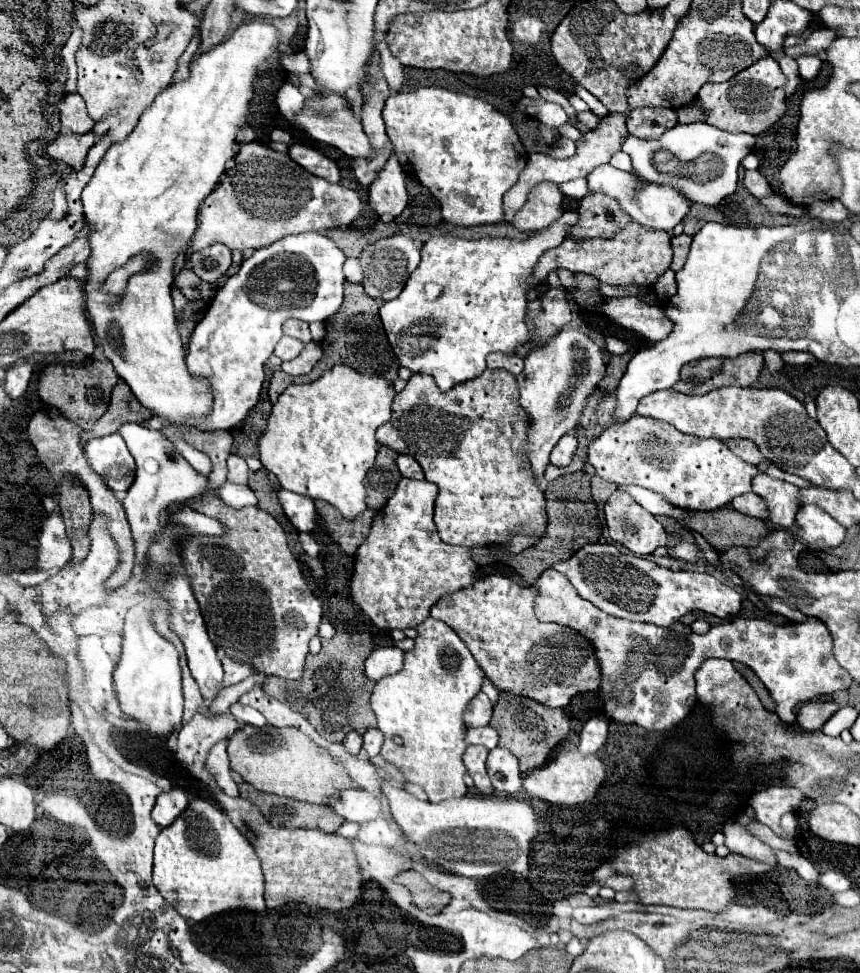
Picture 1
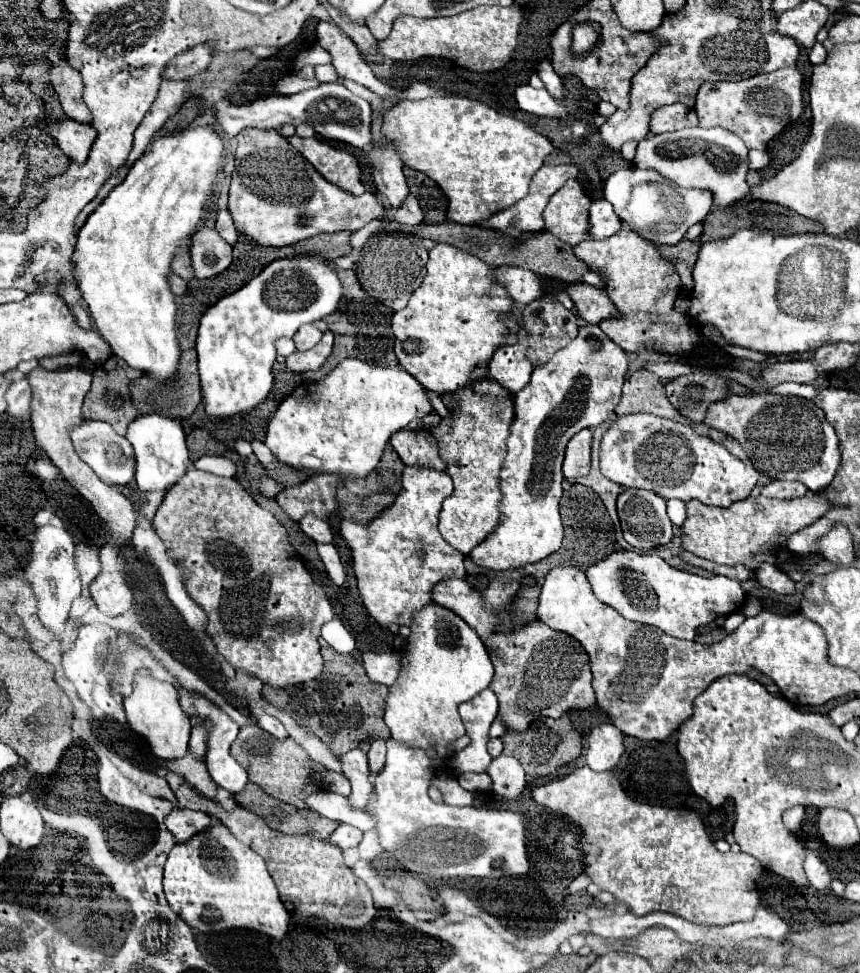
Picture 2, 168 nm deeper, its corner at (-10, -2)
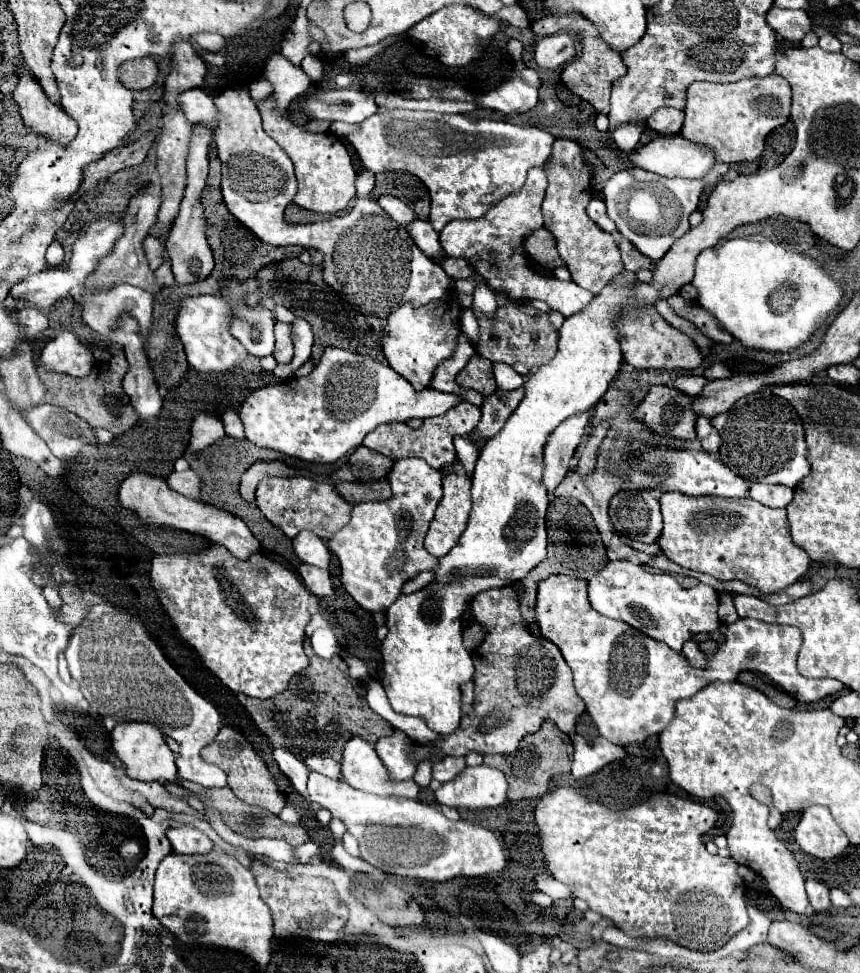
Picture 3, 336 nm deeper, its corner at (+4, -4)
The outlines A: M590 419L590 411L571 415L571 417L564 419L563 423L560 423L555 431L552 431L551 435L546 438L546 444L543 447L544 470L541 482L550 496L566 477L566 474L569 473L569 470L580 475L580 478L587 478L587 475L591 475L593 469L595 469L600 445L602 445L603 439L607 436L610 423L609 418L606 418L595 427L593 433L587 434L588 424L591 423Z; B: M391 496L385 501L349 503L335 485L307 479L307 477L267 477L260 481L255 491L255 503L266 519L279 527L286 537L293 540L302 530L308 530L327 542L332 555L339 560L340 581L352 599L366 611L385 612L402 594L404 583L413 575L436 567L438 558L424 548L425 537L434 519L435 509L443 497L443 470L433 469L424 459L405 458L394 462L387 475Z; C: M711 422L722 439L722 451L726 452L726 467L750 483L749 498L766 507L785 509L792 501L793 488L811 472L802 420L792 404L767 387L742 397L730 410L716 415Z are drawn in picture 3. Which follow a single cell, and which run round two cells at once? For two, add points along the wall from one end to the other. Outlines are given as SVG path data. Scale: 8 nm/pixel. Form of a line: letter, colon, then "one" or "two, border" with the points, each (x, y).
A: two, border (587, 434), (575, 449), (570, 461), (571, 469)
B: two, border (355, 504), (352, 507), (349, 519), (326, 541)
C: two, border (750, 483), (752, 481), (759, 481), (768, 484), (783, 484), (792, 488)

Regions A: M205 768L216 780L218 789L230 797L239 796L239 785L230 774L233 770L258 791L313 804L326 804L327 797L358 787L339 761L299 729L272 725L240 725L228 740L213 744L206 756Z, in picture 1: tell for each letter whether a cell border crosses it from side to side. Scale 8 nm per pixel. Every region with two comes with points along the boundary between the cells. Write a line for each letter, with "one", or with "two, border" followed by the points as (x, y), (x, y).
A: two, border (227, 740), (226, 751), (230, 766), (233, 769)

